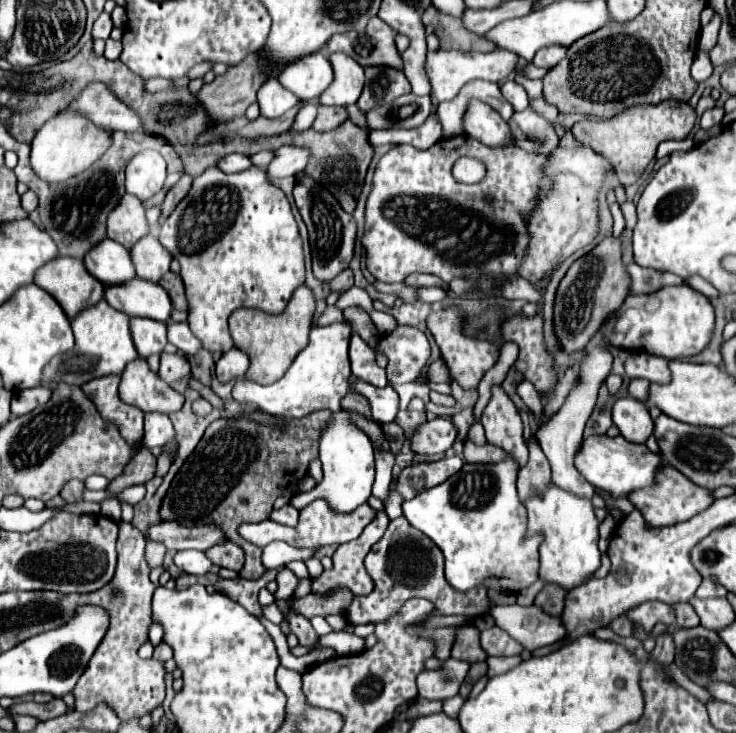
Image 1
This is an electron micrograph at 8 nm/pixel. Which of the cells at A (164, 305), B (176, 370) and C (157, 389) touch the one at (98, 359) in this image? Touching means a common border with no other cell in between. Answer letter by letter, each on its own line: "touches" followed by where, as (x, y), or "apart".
A: touches (117, 308)
B: apart
C: touches (128, 365)

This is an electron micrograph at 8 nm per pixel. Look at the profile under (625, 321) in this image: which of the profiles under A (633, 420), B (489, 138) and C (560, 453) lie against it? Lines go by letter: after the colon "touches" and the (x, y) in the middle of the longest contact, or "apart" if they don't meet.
A: apart
B: apart
C: touches (608, 337)

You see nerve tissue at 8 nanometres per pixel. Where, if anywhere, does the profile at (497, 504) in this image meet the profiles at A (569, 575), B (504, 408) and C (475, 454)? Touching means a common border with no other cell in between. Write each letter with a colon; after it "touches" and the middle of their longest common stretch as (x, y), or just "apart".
A: touches (534, 533)
B: touches (514, 457)
C: touches (486, 462)

